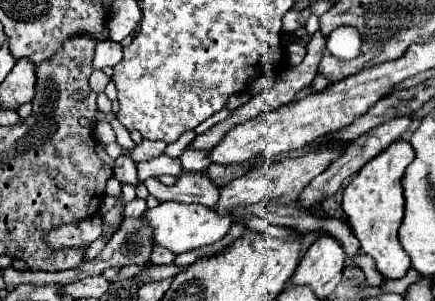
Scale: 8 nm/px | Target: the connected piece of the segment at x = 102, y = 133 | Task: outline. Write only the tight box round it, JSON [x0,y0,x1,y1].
[94,121,116,145]

